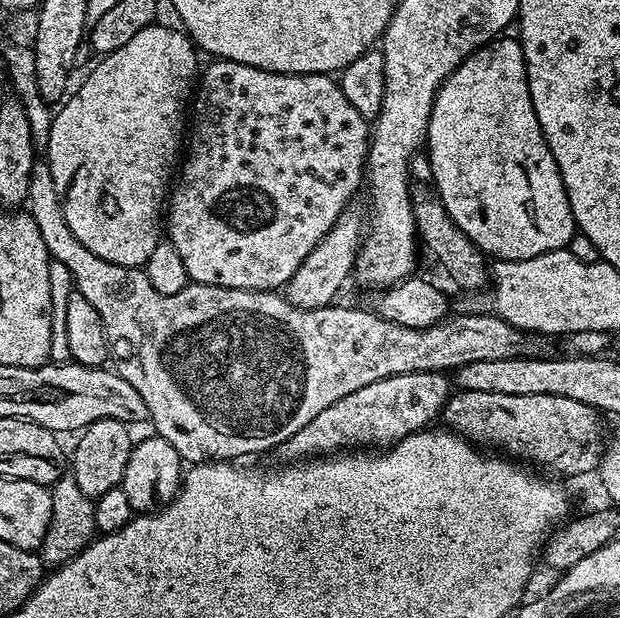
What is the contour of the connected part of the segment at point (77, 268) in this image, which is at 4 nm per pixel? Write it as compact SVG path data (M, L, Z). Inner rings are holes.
M34 161L31 172L31 184L27 188L27 200L24 209L35 220L39 227L39 236L43 236L43 244L47 244L47 252L50 259L59 264L65 264L73 277L73 285L76 293L81 294L99 312L99 320L103 320L103 332L107 336L107 344L111 355L112 365L139 396L143 396L143 404L147 404L149 413L148 421L153 422L156 437L167 440L175 452L179 452L182 463L200 464L206 460L241 460L244 454L261 454L272 446L282 447L299 428L311 424L323 408L331 408L335 400L343 400L343 396L351 396L359 388L367 384L375 384L375 380L383 380L387 376L399 376L407 372L427 372L436 370L438 372L451 372L463 364L471 364L475 360L503 360L504 358L516 358L524 355L526 331L517 330L511 324L498 318L492 312L485 314L457 314L446 316L442 322L435 323L427 328L403 328L399 324L391 324L391 320L383 320L372 309L352 310L349 306L334 304L323 308L299 308L293 306L288 298L280 293L271 290L240 290L239 288L223 288L222 286L208 286L207 284L190 284L183 288L183 292L175 292L171 296L163 296L163 292L155 292L151 280L147 280L144 269L136 266L124 266L123 264L111 264L107 260L99 260L95 252L90 252L75 240L75 232L67 228L67 220L63 212L63 194L59 184L53 175L53 168L48 161Z

